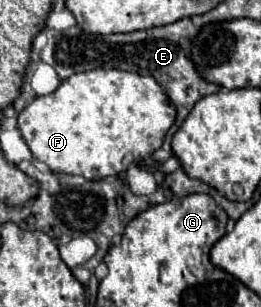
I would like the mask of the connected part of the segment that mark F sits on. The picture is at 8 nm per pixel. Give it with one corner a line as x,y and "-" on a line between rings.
92,69
76,73
62,81
62,85
44,97
36,97
18,115
18,129
30,147
32,155
50,167
54,173
80,175
86,179
104,179
124,173
144,155
162,147
164,133
176,119
176,107
168,95
150,75
138,75
120,69

